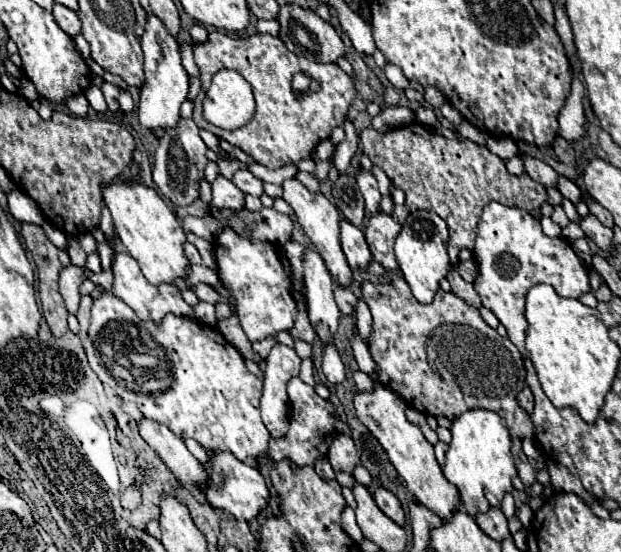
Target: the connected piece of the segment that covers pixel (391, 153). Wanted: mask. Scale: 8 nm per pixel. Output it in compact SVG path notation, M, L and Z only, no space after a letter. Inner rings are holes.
M413 122L389 132L377 132L365 128L361 134L361 148L377 164L397 188L405 192L405 206L411 214L419 210L419 202L429 202L431 208L447 222L449 226L449 258L455 266L459 262L461 248L473 248L477 236L477 220L487 202L497 200L505 206L515 206L531 212L541 218L539 206L547 202L547 192L541 184L531 180L527 174L511 176L505 168L505 162L491 154L485 146L479 146L471 140L449 140L437 132L431 132L421 122Z

